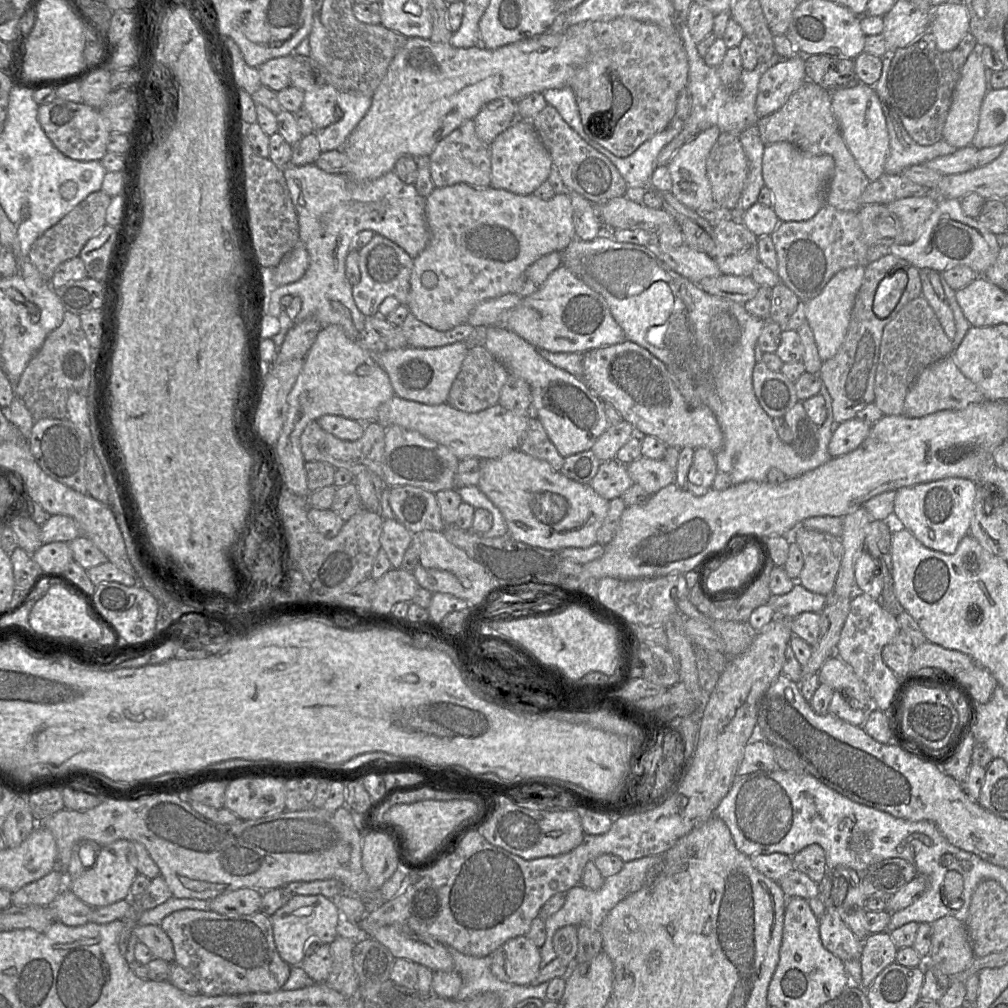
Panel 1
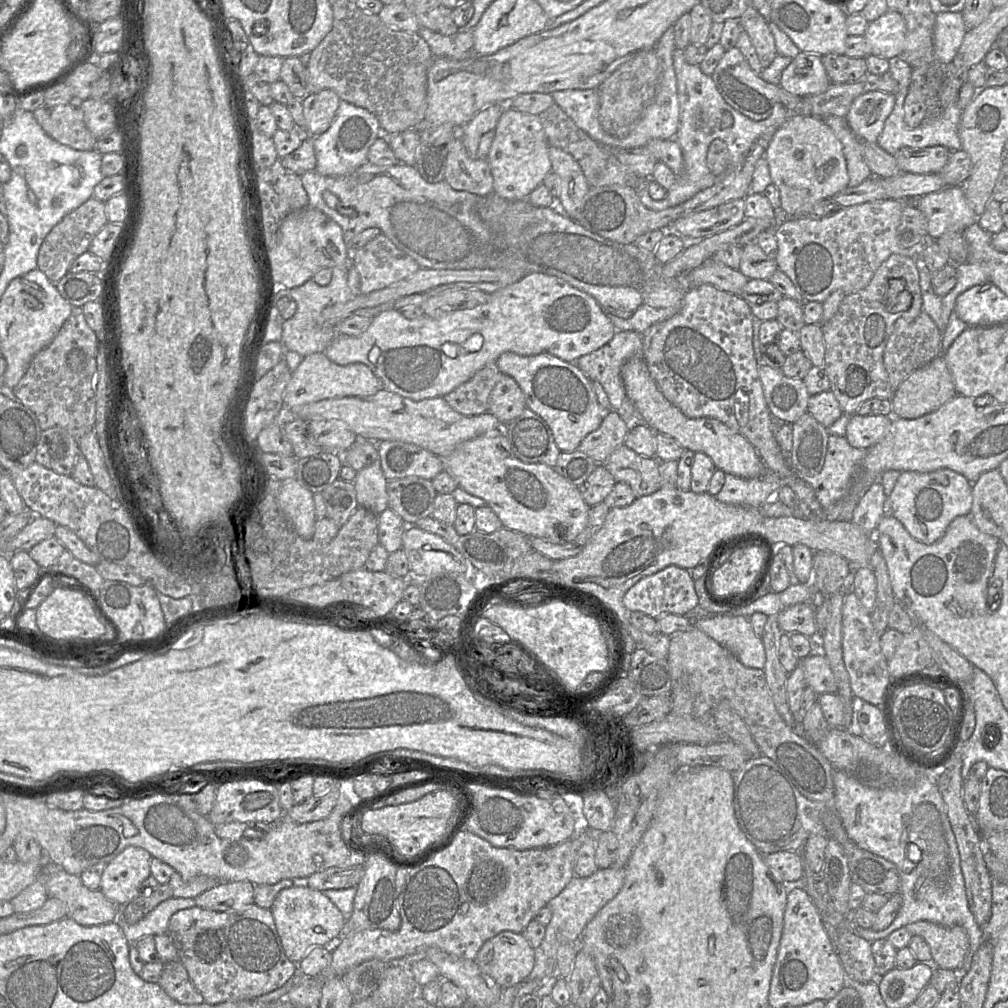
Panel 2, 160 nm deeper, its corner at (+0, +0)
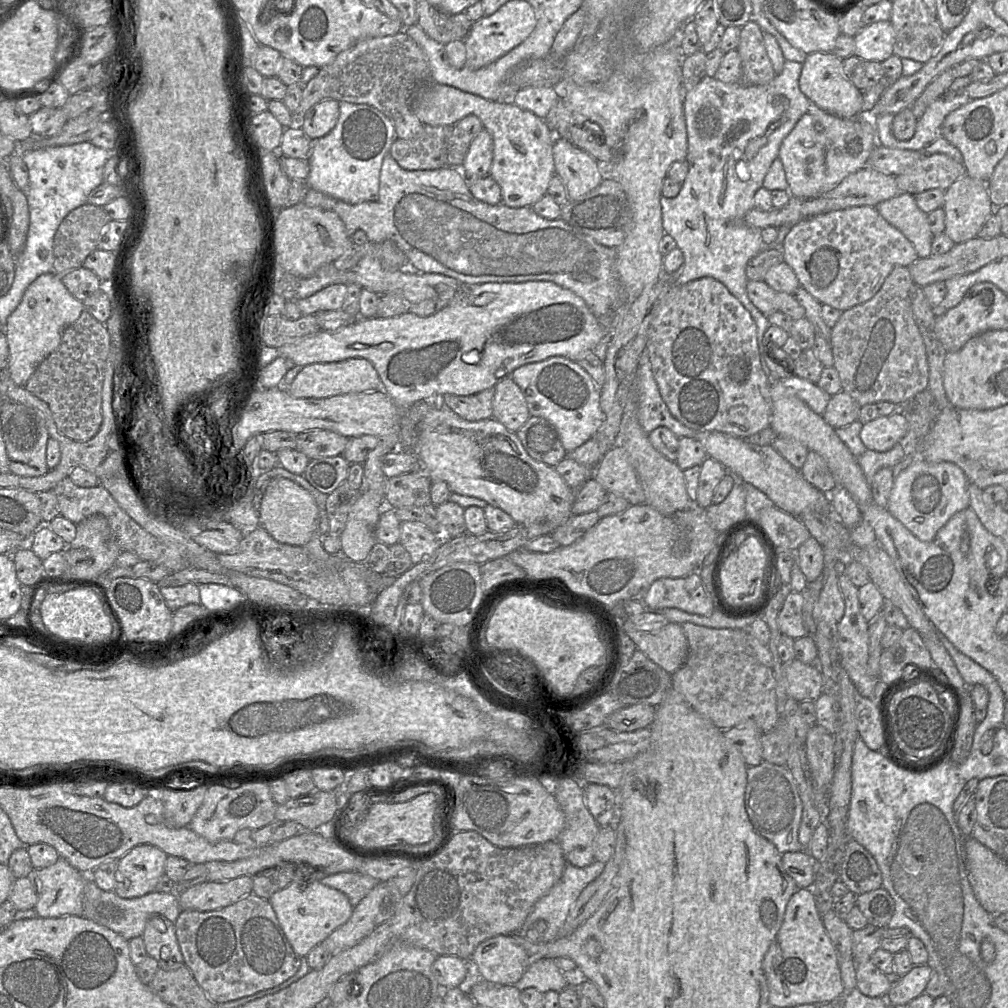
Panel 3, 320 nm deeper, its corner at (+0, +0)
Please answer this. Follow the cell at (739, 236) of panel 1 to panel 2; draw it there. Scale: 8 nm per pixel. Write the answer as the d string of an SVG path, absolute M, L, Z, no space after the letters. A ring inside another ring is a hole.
M756 242L748 243L742 249L738 270L747 278L768 280L778 270L776 259L768 258Z

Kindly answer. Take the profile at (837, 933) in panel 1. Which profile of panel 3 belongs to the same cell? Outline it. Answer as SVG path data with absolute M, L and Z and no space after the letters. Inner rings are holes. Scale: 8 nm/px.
M872 960L857 962L856 964L857 987L869 997L884 997L892 986L893 976L884 974Z

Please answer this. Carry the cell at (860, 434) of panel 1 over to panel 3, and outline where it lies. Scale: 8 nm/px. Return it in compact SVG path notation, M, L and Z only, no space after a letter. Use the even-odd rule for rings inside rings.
M897 410L863 424L860 439L867 450L885 452L901 441L908 431L908 425L904 411Z

